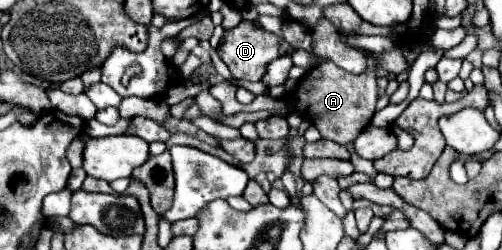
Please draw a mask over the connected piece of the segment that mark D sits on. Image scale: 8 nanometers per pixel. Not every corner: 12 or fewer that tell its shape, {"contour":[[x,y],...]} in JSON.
{"contour":[[248,20],[224,34],[234,78],[258,82],[280,38]]}

